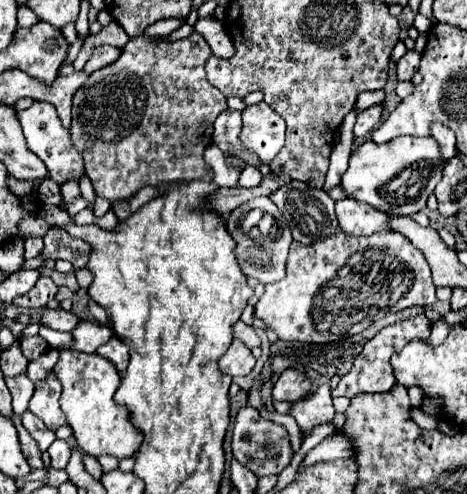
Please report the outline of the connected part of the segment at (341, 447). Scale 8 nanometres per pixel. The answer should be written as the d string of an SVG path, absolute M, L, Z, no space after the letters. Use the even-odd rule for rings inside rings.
M340 433L328 435L320 445L316 445L306 459L302 461L300 469L306 469L308 465L316 463L316 461L332 461L332 459L350 459L354 457L352 453L352 441L348 441L348 437L340 437Z

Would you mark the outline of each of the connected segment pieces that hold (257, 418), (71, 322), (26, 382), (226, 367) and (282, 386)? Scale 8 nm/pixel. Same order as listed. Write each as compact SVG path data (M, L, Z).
M242 407L234 419L232 429L232 453L234 457L248 467L256 477L264 475L280 475L280 471L290 463L294 451L290 447L288 431L282 425L276 425L272 421L266 421L262 415L258 415L252 407Z
M44 309L42 317L40 317L40 325L46 325L50 329L56 329L56 331L72 331L76 325L78 325L78 317L70 311L64 311L64 309Z
M20 375L20 377L8 377L6 379L8 391L12 395L12 409L14 413L24 413L28 409L28 401L34 393L34 383L28 379L28 375Z
M234 339L228 347L228 351L220 357L218 365L220 365L220 371L230 375L230 377L236 377L236 375L248 375L254 367L256 359L252 355L252 351L240 341L240 339Z
M286 369L278 381L274 383L272 389L272 397L276 401L288 401L294 403L298 399L302 399L312 387L310 377L304 371L296 371L296 369Z

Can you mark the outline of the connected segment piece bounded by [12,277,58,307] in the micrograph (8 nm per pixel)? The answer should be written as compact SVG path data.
M40 277L34 289L30 289L24 297L16 297L16 301L12 303L18 307L46 307L46 303L54 299L56 291L58 285L50 277Z

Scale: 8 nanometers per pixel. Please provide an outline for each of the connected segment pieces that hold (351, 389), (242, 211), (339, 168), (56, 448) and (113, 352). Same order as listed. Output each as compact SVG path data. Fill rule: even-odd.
M416 315L408 321L398 321L394 325L388 325L384 327L374 339L370 339L362 353L356 357L354 361L354 367L348 375L344 375L338 383L336 389L332 389L332 397L356 397L358 393L384 393L388 389L394 387L394 373L392 373L392 367L390 367L390 355L398 349L402 349L406 343L410 343L412 339L428 339L430 337L430 321L424 317L424 315Z
M248 201L246 205L240 205L238 209L234 209L234 213L228 215L226 225L228 225L230 235L232 235L234 241L238 243L236 255L238 255L238 263L240 263L242 271L244 271L248 277L256 277L256 279L260 279L260 283L266 285L266 283L280 281L280 279L284 277L284 273L286 273L286 257L288 257L288 247L290 247L290 243L292 243L292 235L290 235L290 229L284 227L282 235L276 237L276 239L264 239L264 237L252 239L248 233L242 231L242 223L244 223L246 213L248 213L250 209L254 209L254 207L258 207L258 203L254 203L254 201Z
M350 111L342 125L340 125L340 141L334 145L332 149L332 155L330 155L330 169L328 169L328 175L326 175L326 185L324 185L324 191L338 185L344 171L348 169L348 159L350 159L350 149L352 149L352 141L354 141L354 135L352 135L352 127L354 127L354 121L356 121L356 113Z
M56 439L56 441L50 445L48 453L50 453L50 459L52 459L52 467L54 467L54 469L64 469L64 467L68 465L68 461L70 461L72 449L70 449L70 445L68 445L66 441Z
M116 335L108 343L104 343L96 353L102 355L102 357L106 357L108 361L112 361L114 367L120 373L126 371L126 367L128 367L128 347Z

